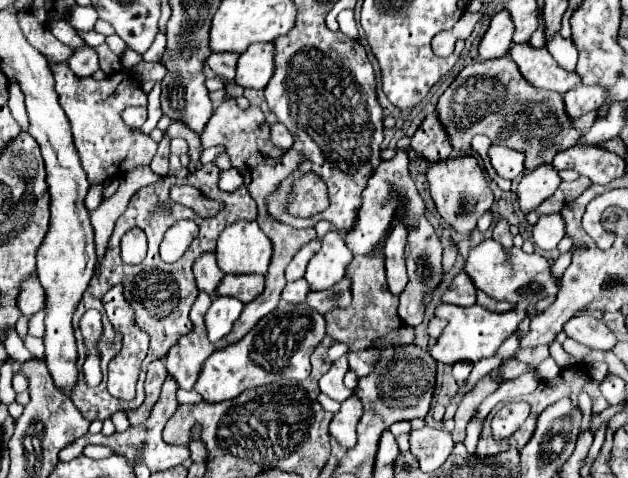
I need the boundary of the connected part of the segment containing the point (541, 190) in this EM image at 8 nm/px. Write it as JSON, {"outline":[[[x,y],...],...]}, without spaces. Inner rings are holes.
{"outline":[[[541,164],[535,170],[527,172],[517,188],[519,206],[523,212],[537,208],[545,198],[549,198],[561,184],[559,172],[551,164]]]}

